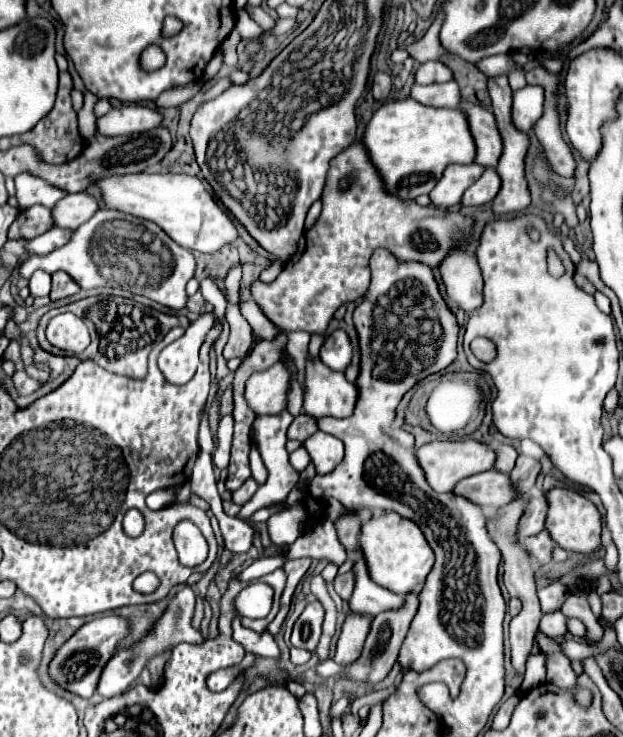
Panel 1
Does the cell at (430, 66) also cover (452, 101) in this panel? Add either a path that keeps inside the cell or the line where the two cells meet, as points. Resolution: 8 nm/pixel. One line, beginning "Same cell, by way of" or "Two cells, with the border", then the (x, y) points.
Two cells, with the border (414, 83), (418, 83), (419, 85), (432, 85), (435, 83), (446, 83), (447, 81), (452, 81), (453, 79)

